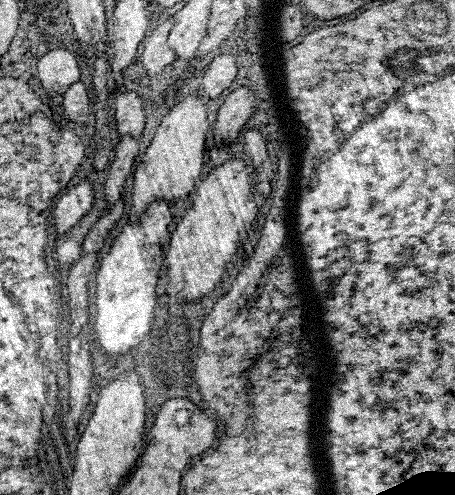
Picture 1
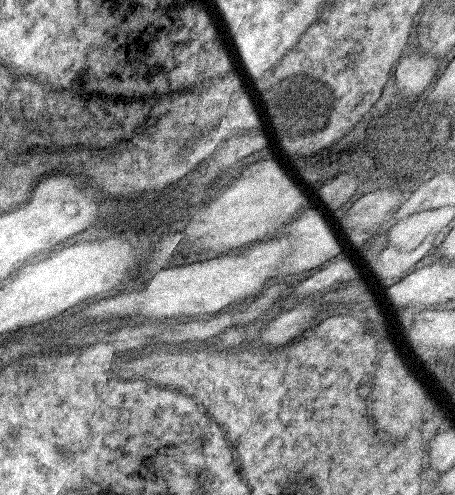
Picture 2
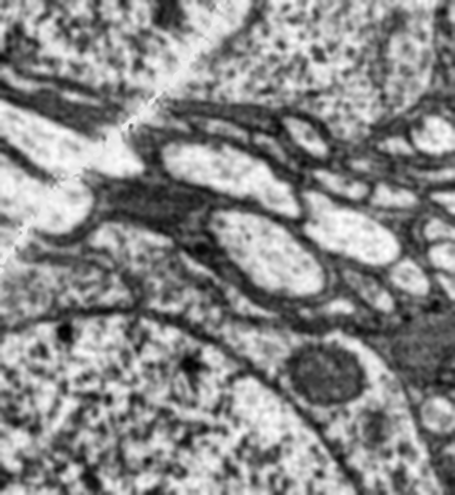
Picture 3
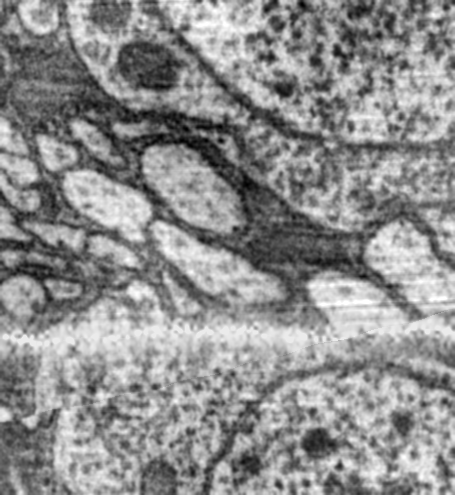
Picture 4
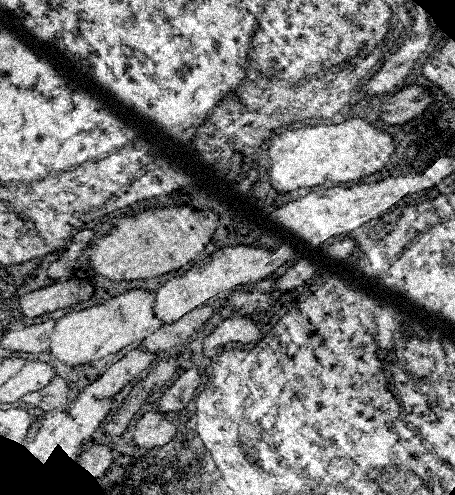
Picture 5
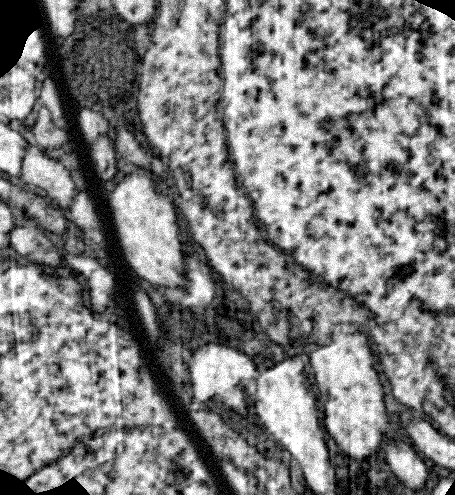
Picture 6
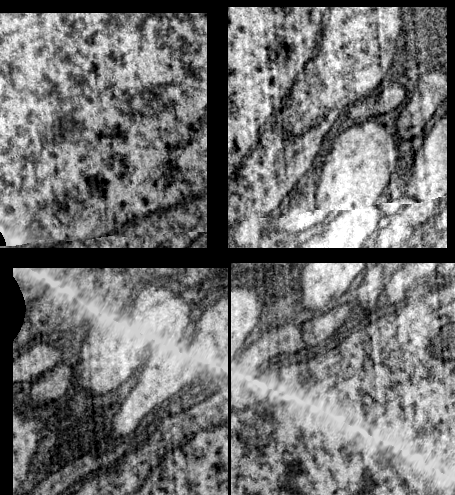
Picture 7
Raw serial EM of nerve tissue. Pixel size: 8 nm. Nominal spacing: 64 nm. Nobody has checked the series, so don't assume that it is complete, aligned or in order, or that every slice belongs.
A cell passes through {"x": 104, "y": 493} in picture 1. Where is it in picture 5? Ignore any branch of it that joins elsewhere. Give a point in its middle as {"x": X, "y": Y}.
{"x": 322, "y": 220}

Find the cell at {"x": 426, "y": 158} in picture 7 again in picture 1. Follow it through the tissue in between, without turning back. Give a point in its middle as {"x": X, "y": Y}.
{"x": 172, "y": 162}

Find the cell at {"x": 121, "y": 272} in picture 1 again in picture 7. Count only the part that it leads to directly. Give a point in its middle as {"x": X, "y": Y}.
{"x": 333, "y": 268}

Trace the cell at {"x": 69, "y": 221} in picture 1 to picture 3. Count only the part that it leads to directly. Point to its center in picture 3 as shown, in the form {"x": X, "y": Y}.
{"x": 302, "y": 134}

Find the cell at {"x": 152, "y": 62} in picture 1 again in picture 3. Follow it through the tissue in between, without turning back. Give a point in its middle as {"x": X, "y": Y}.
{"x": 435, "y": 229}

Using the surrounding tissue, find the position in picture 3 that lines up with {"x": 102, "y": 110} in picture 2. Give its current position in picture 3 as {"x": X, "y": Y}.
{"x": 89, "y": 300}

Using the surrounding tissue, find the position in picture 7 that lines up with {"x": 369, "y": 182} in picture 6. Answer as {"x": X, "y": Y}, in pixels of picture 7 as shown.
{"x": 145, "y": 101}

